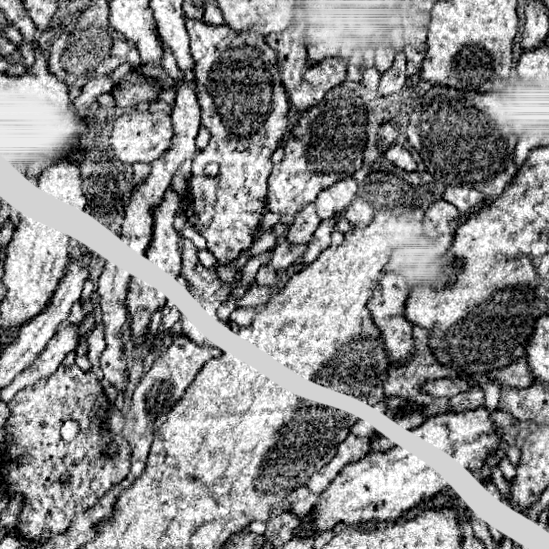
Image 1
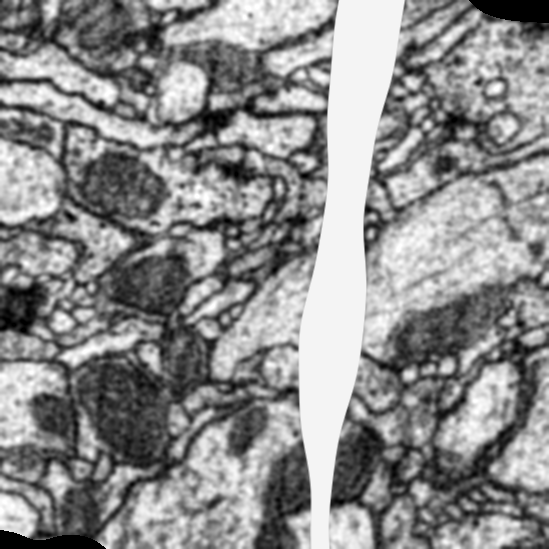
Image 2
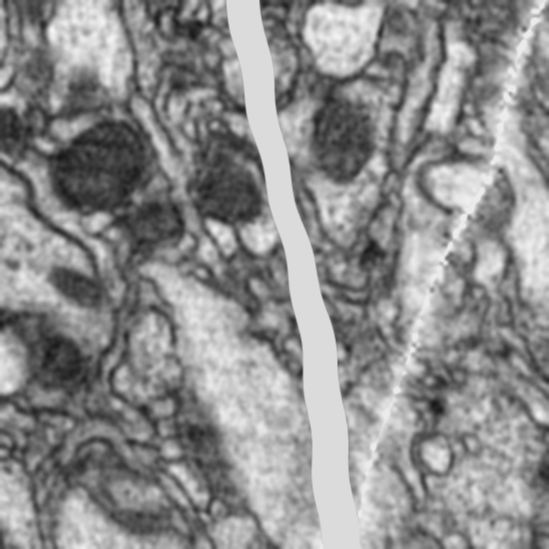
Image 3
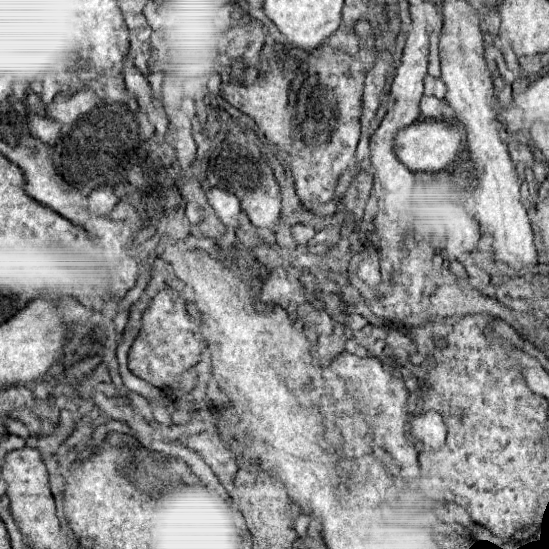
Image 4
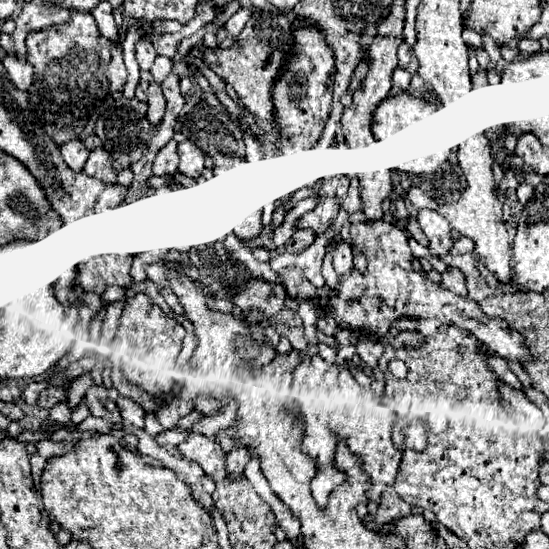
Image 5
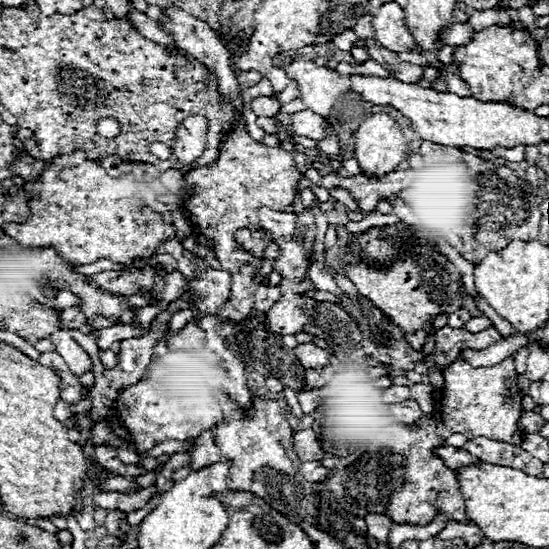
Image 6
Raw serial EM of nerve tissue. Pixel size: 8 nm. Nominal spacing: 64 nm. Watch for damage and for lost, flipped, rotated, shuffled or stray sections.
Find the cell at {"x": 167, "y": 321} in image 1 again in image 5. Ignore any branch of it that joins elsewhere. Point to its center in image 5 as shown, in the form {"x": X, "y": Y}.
{"x": 342, "y": 260}

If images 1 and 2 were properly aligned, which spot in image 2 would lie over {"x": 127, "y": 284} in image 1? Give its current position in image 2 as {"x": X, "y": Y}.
{"x": 297, "y": 114}

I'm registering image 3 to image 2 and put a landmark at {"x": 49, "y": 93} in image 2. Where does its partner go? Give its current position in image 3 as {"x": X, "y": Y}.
{"x": 431, "y": 60}

